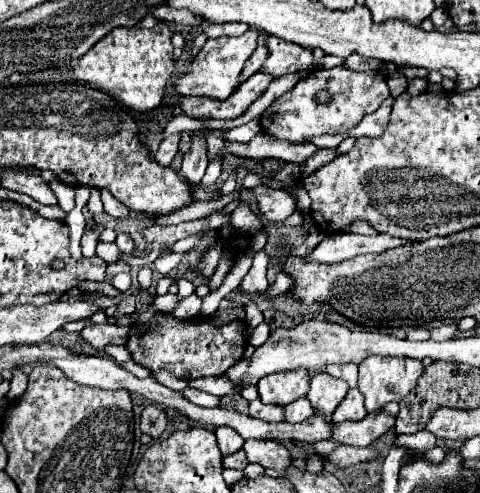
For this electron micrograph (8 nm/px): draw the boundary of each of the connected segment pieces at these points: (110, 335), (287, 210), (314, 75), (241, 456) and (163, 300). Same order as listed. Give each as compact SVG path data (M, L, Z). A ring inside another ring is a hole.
M89 325L81 331L81 337L89 341L95 351L103 351L107 345L125 345L129 339L129 325Z
M257 185L251 189L251 193L257 201L259 215L267 221L285 221L295 211L295 199L287 191L275 191L267 185Z
M333 67L333 69L315 69L305 79L301 79L291 91L281 95L261 117L261 125L267 133L277 139L287 139L291 143L305 143L313 135L323 133L345 133L347 129L355 127L365 115L375 113L379 105L389 97L387 87L387 73L383 69L379 71L365 71L357 73L345 67ZM319 89L329 89L331 101L321 105L315 101L315 93Z
M237 451L237 453L225 455L225 457L223 457L223 467L243 471L243 469L247 467L247 457L245 457L245 453L243 453L243 451Z
M161 295L161 297L155 297L155 303L153 303L153 307L157 309L157 311L173 311L173 307L177 307L177 303L179 303L179 299L175 297L175 295Z

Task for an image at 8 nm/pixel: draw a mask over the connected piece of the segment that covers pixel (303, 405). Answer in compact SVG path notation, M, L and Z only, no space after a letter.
M297 399L297 401L293 401L293 403L289 403L287 407L285 407L285 417L287 417L287 421L289 423L301 423L301 421L305 421L305 419L309 419L311 415L315 415L317 413L317 409L309 403L309 399Z

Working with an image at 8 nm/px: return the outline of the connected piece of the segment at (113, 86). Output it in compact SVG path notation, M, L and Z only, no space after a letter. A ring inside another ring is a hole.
M165 23L153 29L113 29L109 37L103 37L75 67L75 77L83 79L93 89L101 89L113 95L119 103L135 111L151 111L161 105L165 85L173 75L173 45L171 29Z

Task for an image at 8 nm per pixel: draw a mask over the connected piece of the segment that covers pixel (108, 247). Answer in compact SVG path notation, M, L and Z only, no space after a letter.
M98 241L96 255L101 257L106 263L116 263L119 260L120 250L115 242Z

